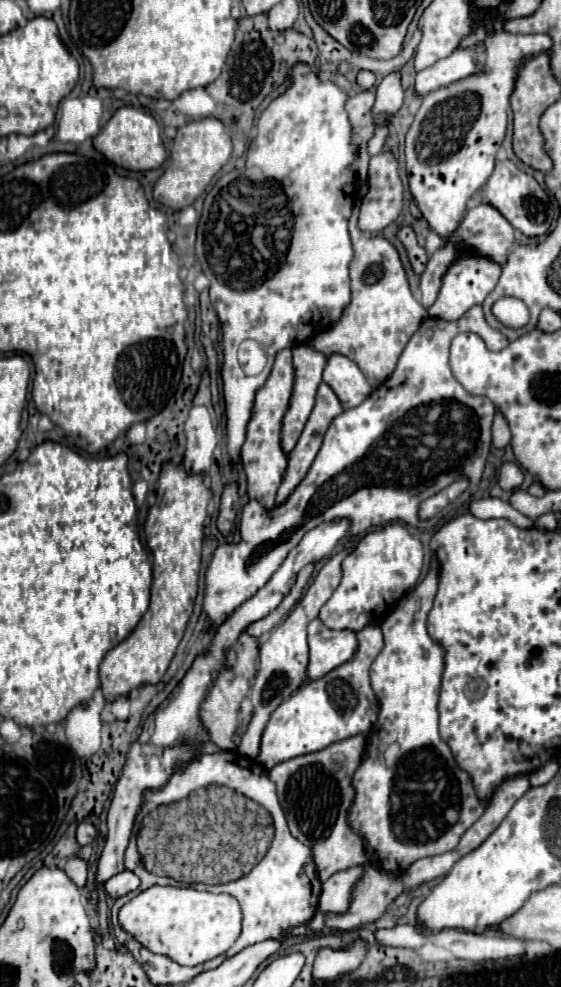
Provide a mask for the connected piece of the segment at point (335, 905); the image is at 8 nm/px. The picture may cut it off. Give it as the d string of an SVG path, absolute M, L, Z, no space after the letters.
M366 865L348 869L348 871L340 871L340 873L334 873L328 881L324 881L318 911L322 911L322 913L344 913L350 905L352 885L360 879L364 869L366 869Z

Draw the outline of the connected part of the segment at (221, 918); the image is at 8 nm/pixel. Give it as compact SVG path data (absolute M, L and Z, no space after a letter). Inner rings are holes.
M158 885L130 899L118 913L120 927L126 933L130 933L148 951L166 955L178 965L200 965L208 959L214 959L226 953L240 935L240 919L242 919L242 911L240 911L238 901L232 895L224 895L224 893L214 895L214 893L196 891L190 887L158 887Z

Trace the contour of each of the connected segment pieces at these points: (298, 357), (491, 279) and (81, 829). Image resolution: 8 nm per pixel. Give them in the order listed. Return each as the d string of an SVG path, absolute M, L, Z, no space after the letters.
M298 345L292 349L292 353L294 353L296 381L290 399L290 409L284 415L282 423L284 453L290 453L300 439L300 433L314 407L314 397L322 381L322 371L326 367L326 357L308 345Z
M460 251L460 257L442 275L440 293L438 293L436 301L434 301L434 305L428 307L428 313L432 317L444 319L444 321L456 321L456 319L460 319L470 307L482 303L488 297L488 293L492 293L492 289L498 283L500 271L502 271L502 265L496 263L496 261L492 261L490 257L482 257L482 255Z
M80 823L76 829L76 841L80 845L88 845L92 843L92 839L96 837L96 827L92 823Z

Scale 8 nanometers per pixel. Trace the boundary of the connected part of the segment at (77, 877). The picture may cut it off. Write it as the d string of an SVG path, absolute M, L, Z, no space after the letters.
M70 857L64 865L64 871L68 873L68 877L78 885L84 887L86 885L86 877L88 877L88 865L82 857Z

